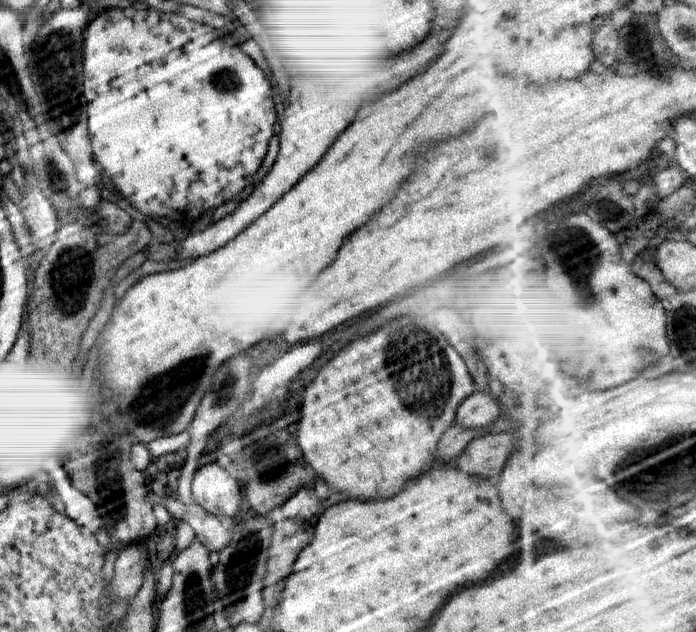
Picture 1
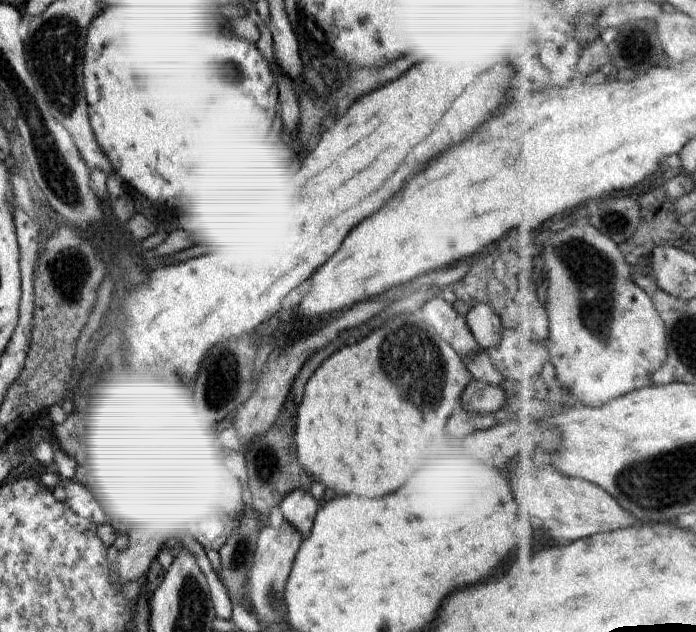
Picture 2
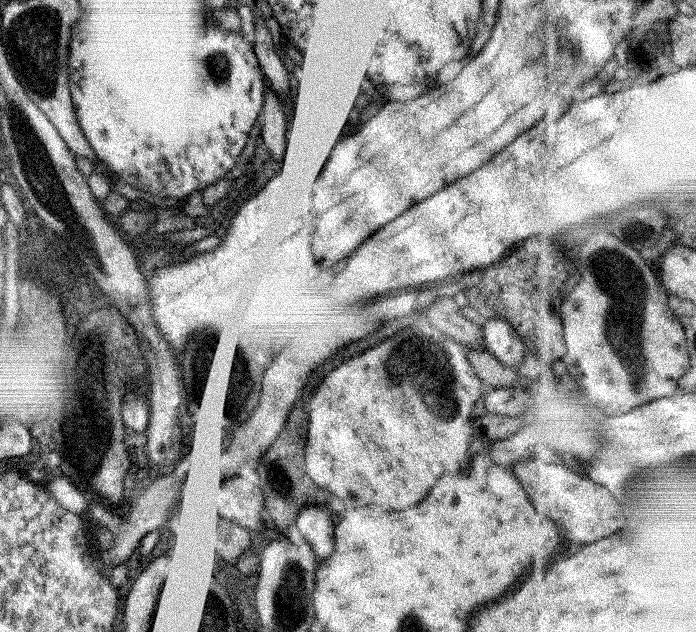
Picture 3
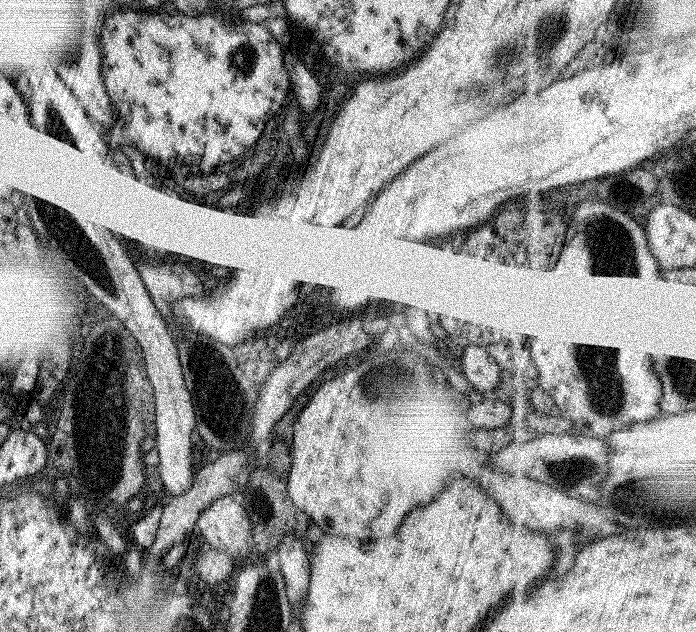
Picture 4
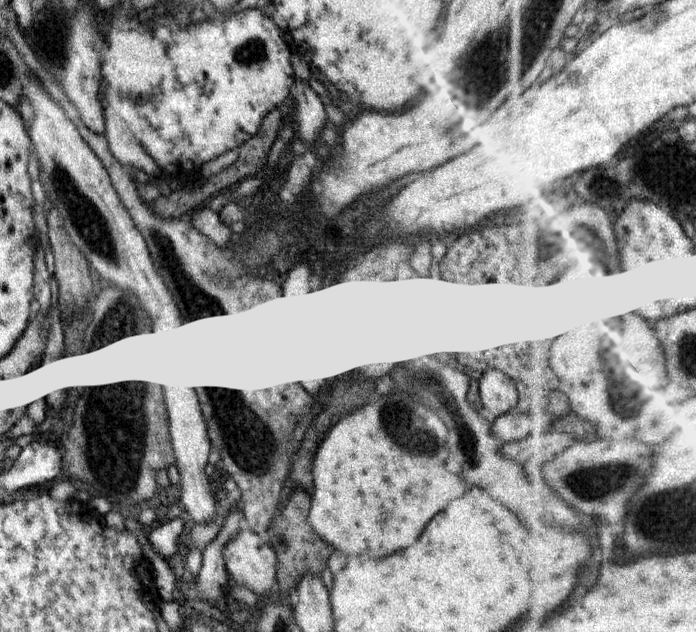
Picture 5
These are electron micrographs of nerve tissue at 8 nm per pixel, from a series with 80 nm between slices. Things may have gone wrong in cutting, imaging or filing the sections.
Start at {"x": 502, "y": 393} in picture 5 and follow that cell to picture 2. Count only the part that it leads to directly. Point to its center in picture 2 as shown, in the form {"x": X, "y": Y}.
{"x": 487, "y": 327}

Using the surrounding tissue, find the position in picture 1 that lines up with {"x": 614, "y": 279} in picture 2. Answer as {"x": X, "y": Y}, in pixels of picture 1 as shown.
{"x": 612, "y": 271}

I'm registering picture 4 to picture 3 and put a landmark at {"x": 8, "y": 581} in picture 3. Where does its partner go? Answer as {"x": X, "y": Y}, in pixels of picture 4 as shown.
{"x": 24, "y": 621}

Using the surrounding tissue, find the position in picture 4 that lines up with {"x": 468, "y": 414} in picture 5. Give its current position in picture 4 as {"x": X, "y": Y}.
{"x": 451, "y": 396}

